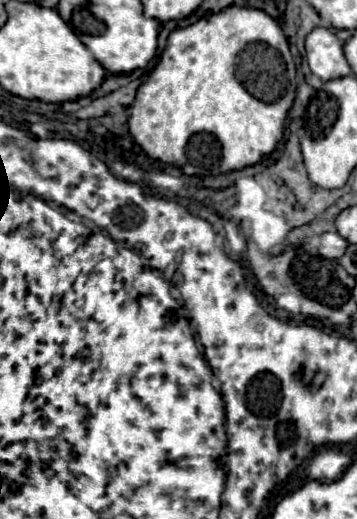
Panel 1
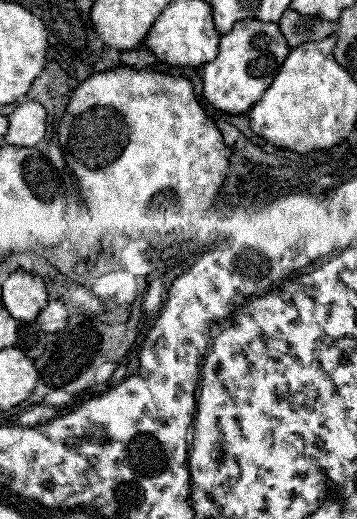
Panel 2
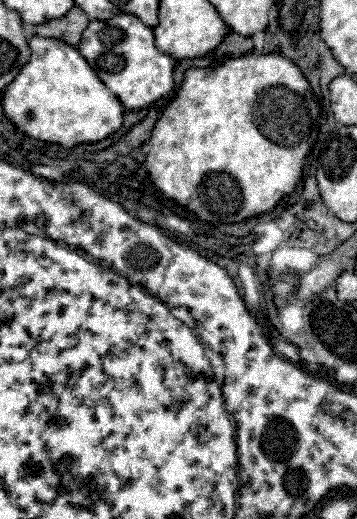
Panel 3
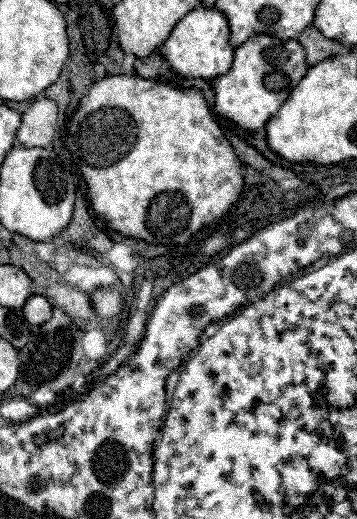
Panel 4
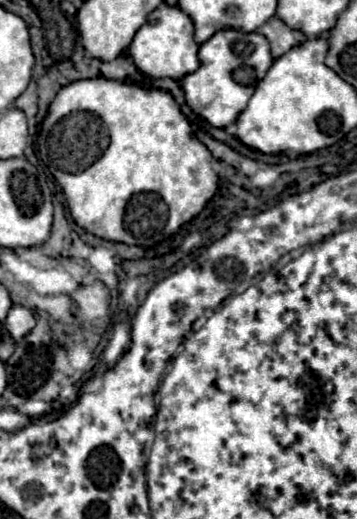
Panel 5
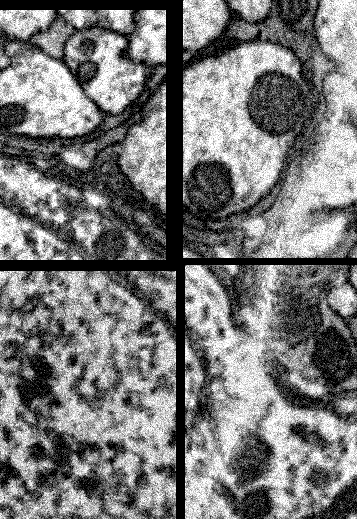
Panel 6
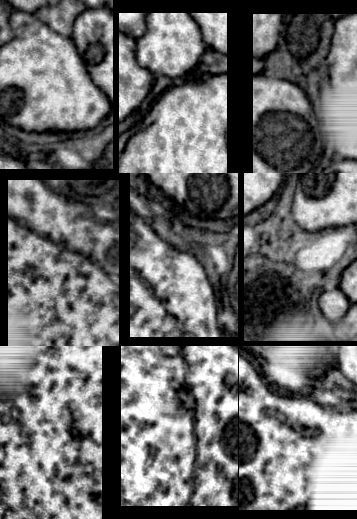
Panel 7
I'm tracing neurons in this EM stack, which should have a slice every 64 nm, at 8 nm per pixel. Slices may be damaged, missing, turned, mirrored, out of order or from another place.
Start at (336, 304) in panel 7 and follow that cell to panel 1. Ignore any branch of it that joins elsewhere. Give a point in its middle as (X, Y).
(331, 246)

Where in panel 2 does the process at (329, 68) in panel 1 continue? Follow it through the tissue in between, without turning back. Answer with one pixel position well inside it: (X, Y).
(27, 122)

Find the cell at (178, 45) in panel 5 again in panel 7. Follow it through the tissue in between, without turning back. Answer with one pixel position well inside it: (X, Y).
(171, 45)

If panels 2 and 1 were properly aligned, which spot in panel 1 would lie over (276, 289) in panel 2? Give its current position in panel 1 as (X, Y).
(108, 239)

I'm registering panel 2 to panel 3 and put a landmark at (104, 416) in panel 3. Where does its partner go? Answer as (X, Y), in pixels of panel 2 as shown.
(311, 424)

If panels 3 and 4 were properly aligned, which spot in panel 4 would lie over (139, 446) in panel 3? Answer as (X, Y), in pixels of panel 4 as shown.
(251, 464)

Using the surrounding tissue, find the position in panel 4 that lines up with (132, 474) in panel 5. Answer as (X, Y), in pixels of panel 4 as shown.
(137, 474)

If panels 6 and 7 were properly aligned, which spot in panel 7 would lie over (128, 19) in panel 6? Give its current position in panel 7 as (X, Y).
(136, 20)

